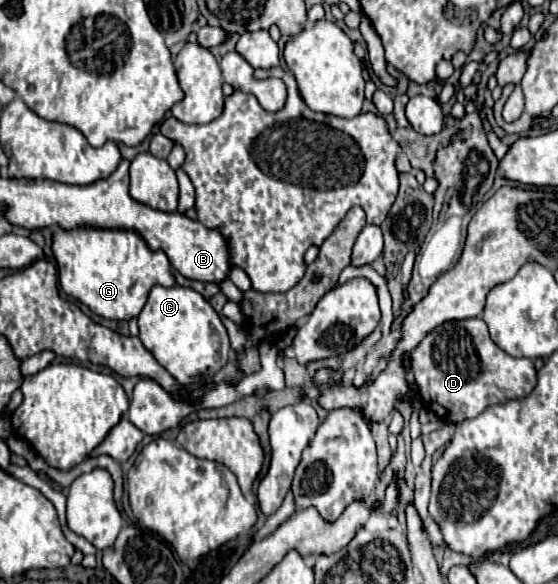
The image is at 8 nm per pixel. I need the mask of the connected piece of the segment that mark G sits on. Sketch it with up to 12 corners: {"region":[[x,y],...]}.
{"region":[[137,231],[53,233],[61,289],[131,319],[175,285]]}

